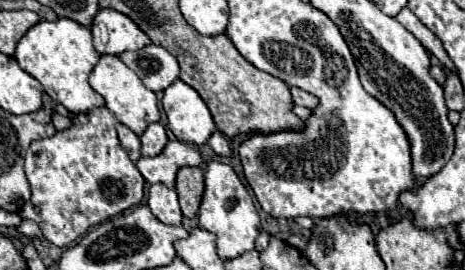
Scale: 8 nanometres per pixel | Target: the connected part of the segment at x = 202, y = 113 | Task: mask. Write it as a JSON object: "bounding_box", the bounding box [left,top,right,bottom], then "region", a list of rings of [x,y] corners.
{"bounding_box":[161,79,215,145],"region":[[[177,79],[163,91],[161,103],[167,113],[167,125],[179,141],[191,145],[207,143],[209,135],[215,131],[215,121],[193,87]]]}

